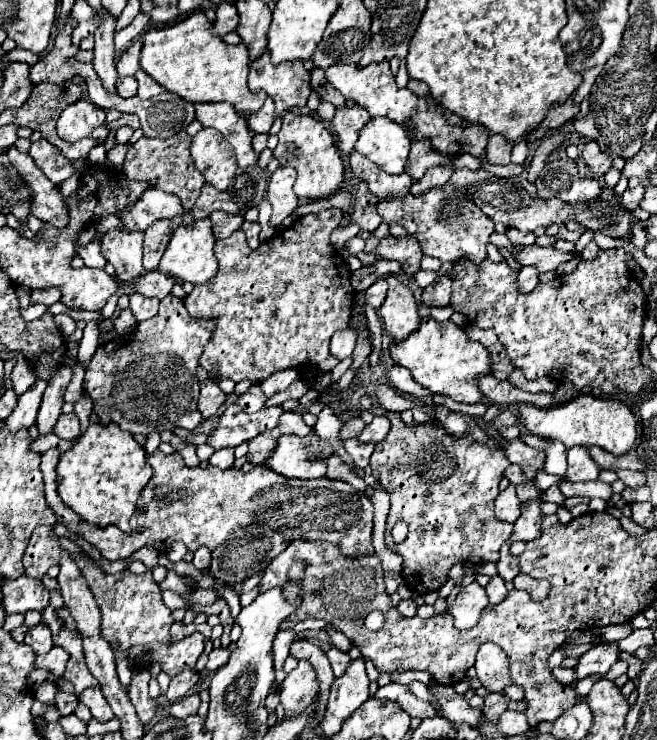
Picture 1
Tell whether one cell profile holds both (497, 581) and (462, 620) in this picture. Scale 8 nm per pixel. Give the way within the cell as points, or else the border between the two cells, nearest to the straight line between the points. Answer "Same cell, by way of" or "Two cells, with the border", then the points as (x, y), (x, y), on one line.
Two cells, with the border (485, 587), (489, 598), (489, 605)

